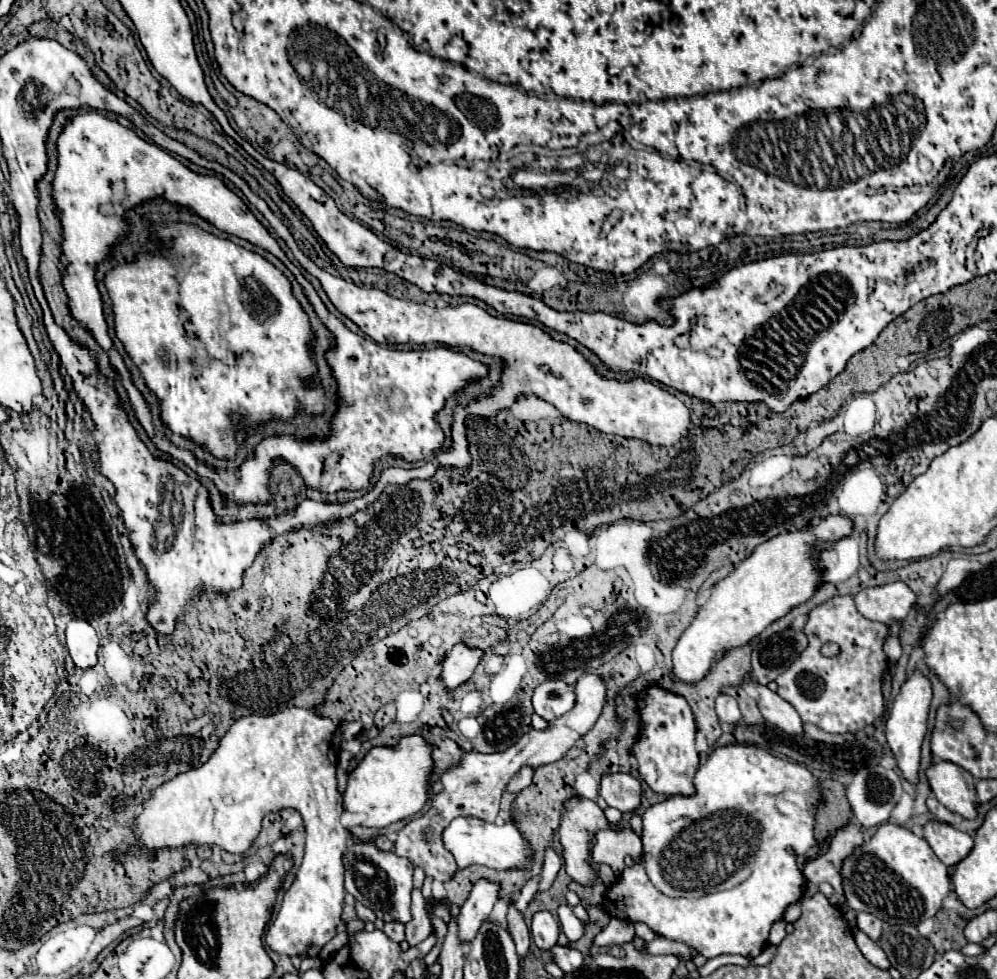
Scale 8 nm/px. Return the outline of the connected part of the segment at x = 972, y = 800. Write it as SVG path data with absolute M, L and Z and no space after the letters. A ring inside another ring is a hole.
M933 761L931 767L927 767L927 779L931 785L931 791L935 793L937 801L943 803L949 811L963 815L965 819L973 819L975 817L975 809L977 809L977 795L975 795L975 777L971 773L967 773L963 767L951 763L951 761Z

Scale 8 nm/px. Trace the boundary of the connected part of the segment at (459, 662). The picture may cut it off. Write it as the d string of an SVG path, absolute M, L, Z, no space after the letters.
M457 643L445 657L443 661L443 671L441 671L441 677L443 677L443 683L453 689L453 687L459 687L461 683L465 683L475 667L479 665L481 657L485 655L483 649L477 649L477 647L467 647L465 643Z

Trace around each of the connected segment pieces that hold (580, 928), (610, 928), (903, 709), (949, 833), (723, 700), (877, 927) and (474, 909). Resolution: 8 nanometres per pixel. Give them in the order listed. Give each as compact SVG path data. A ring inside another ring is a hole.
M565 903L559 905L557 915L559 915L559 921L561 921L563 933L567 935L569 941L577 941L577 939L581 939L585 935L585 929L587 929L585 923L573 913L573 909L569 905L565 905Z
M611 919L609 925L593 939L593 945L603 947L603 945L623 945L625 941L631 941L635 935L631 931L631 923L627 921L619 921L619 919Z
M919 669L911 671L905 683L901 685L899 695L895 697L891 705L891 713L887 719L887 743L897 757L897 765L903 771L903 775L909 779L909 783L917 783L917 771L919 771L919 757L921 757L921 743L927 733L927 713L931 703L931 681L927 675L923 675Z
M927 821L923 827L923 837L947 867L957 865L973 847L973 839L949 823Z
M721 693L715 701L715 711L717 711L717 717L721 719L721 723L727 723L727 725L735 725L741 721L741 711L739 711L739 705L737 701L731 697L731 695L725 695Z
M857 913L857 927L865 931L871 939L879 939L881 935L881 921L871 913Z
M475 881L459 915L459 939L463 939L463 943L469 943L475 937L475 931L479 931L479 923L491 915L493 903L499 899L499 891L501 885L495 881Z

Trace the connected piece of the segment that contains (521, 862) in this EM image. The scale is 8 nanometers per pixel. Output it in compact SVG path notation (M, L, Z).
M459 817L445 827L443 845L455 857L457 867L467 867L467 865L485 865L491 869L527 867L529 845L513 823L497 825L497 823L487 823L473 817Z

